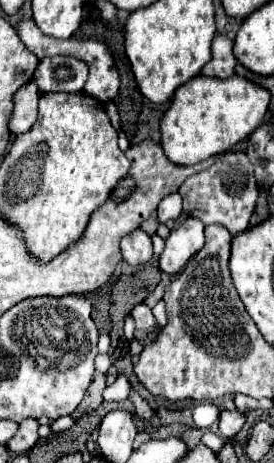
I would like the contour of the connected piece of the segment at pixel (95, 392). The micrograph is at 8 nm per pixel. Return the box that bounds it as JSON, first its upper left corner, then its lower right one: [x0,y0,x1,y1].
[73,373,105,419]

